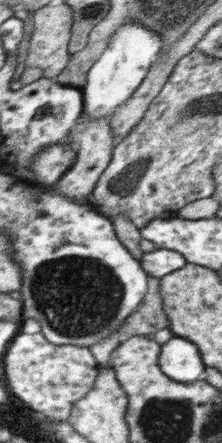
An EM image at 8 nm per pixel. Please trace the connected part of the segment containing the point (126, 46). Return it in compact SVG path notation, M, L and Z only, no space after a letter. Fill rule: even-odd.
M128 23L111 36L100 58L87 70L87 86L83 88L87 116L101 120L112 115L137 90L147 76L151 65L160 54L163 38L138 23Z

